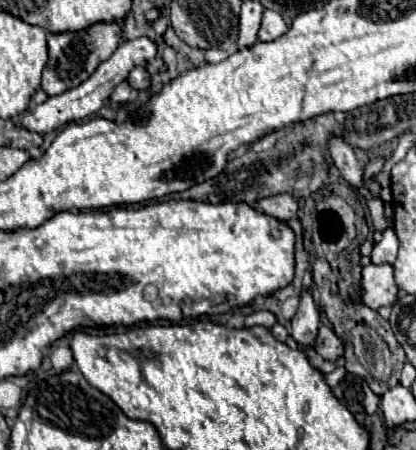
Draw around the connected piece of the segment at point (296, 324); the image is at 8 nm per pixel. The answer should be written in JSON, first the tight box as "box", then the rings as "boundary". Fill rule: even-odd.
{"box":[291,288,319,346],"boundary":[[[303,288],[299,310],[291,320],[291,336],[297,340],[297,344],[309,346],[317,338],[317,328],[319,328],[319,308],[313,302],[311,292]]]}

